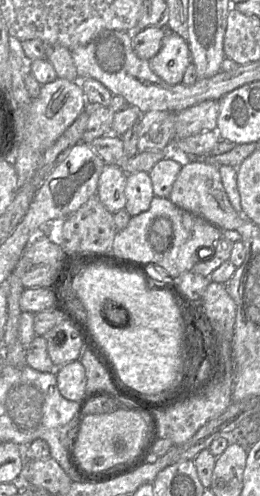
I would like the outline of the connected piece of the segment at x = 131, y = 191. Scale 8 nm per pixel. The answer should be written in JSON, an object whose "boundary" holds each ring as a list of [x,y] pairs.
{"boundary":[[[148,172],[127,175],[125,209],[131,217],[147,211],[154,196],[152,181]]]}

